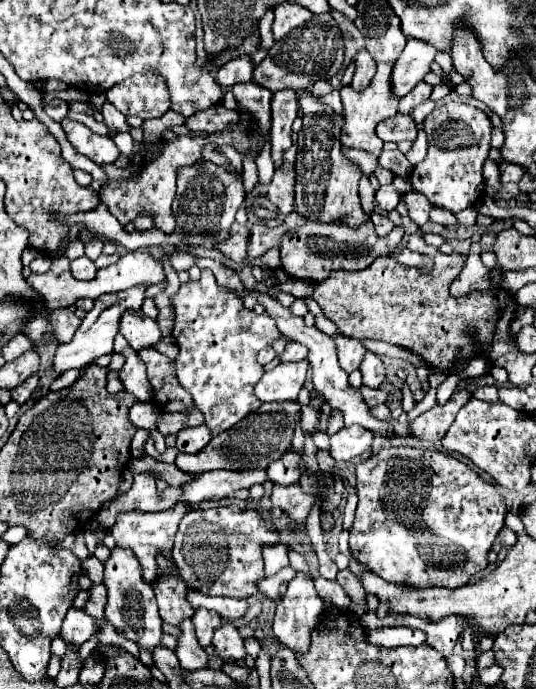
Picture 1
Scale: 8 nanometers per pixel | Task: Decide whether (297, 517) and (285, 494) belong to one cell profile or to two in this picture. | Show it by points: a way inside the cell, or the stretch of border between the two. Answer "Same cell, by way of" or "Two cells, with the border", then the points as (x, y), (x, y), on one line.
Same cell, by way of (288, 506)

